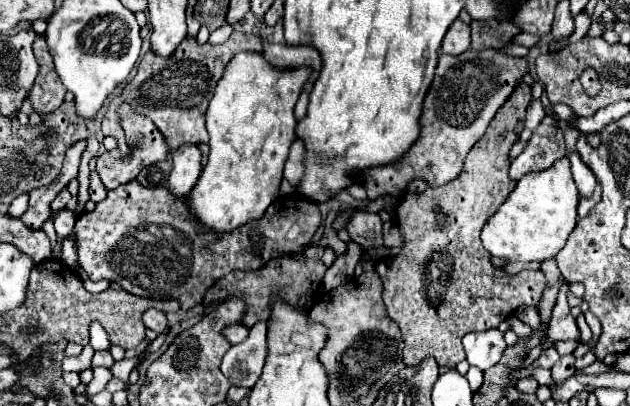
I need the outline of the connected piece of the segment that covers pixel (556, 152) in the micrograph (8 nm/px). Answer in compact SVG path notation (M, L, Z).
M546 115L544 121L534 129L534 135L528 147L512 161L510 177L518 181L526 173L548 169L556 159L566 155L564 133L554 121L554 117Z

